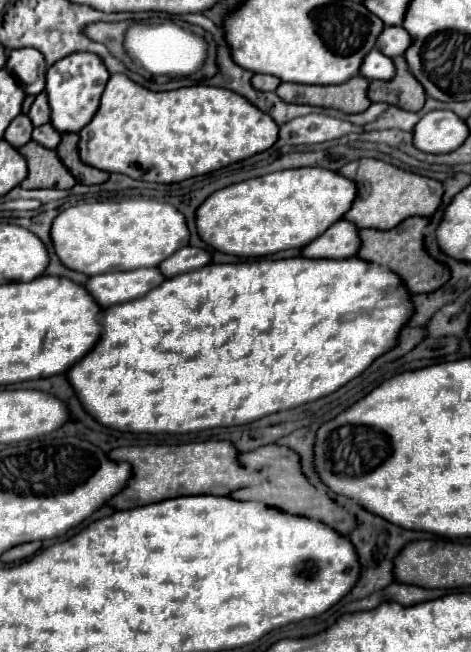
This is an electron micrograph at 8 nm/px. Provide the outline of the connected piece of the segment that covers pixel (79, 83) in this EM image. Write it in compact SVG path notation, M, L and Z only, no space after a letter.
M76 52L72 56L66 56L64 60L52 64L46 74L46 94L48 94L48 104L52 110L50 124L60 134L80 132L94 118L108 78L110 78L110 74L104 68L102 60L98 56L92 56L86 52Z

